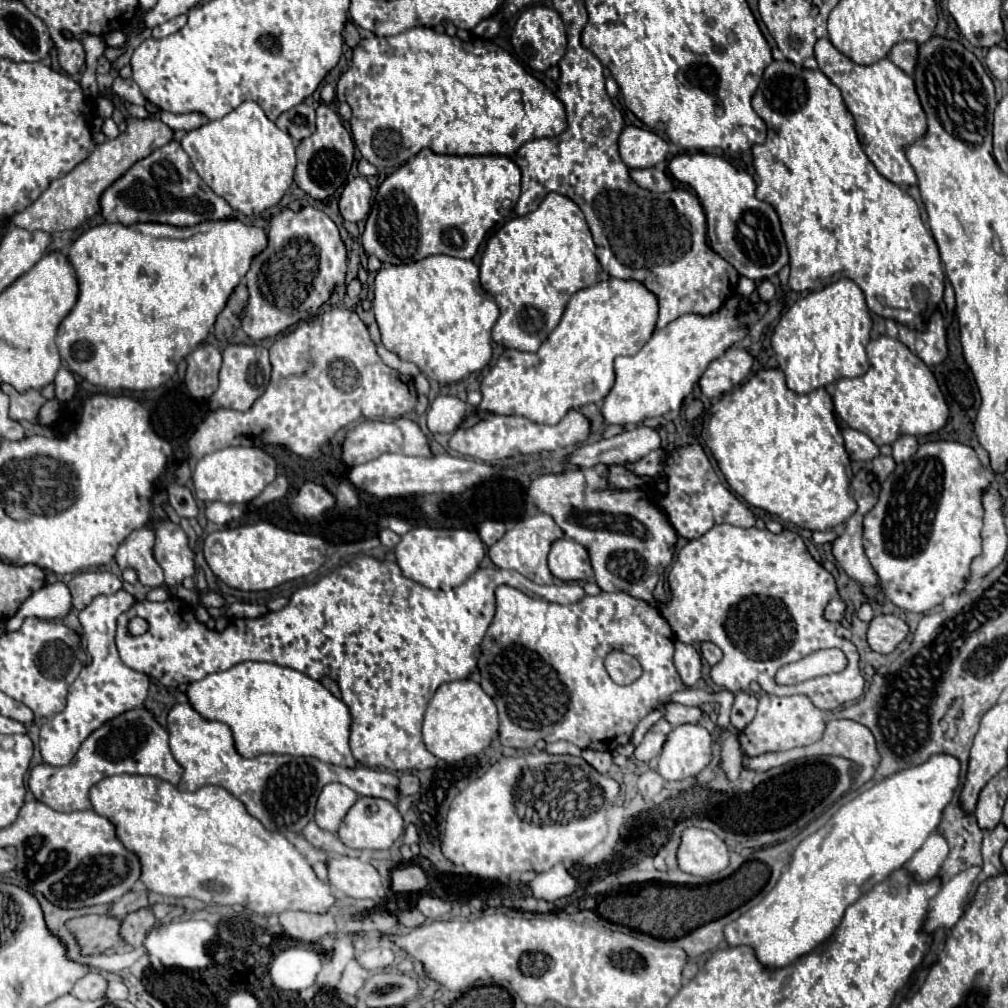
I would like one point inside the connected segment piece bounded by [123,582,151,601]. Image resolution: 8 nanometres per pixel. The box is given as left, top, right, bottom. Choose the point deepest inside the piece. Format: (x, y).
(139, 591)

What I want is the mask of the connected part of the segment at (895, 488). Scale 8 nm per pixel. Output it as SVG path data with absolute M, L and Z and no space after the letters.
M926 442L918 452L894 468L882 482L876 506L864 516L864 552L878 574L880 592L898 608L928 612L942 604L946 596L958 594L968 578L970 562L982 550L982 496L992 476L980 464L974 448L960 442Z

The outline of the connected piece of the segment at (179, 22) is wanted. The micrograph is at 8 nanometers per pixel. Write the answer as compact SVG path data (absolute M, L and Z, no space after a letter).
M182 14L182 16L176 16L176 18L172 18L172 20L164 22L164 24L160 24L160 26L154 26L154 28L152 28L152 38L160 40L160 38L166 38L166 36L178 32L178 30L186 24L186 20L188 20L188 18Z

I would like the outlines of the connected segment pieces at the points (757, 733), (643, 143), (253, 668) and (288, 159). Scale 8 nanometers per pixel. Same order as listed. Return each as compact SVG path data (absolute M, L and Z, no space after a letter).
M760 694L758 712L754 720L738 734L740 748L746 756L760 756L766 752L782 752L798 746L810 746L818 742L824 734L824 712L812 704L812 700L804 694L796 696L774 696L774 694Z
M626 126L618 138L618 152L628 168L650 168L666 160L668 144L652 130Z
M240 662L226 672L208 674L190 686L180 685L177 690L186 691L190 706L202 718L230 726L236 750L244 758L254 758L258 754L290 754L356 768L356 760L348 746L348 706L332 696L318 680L298 670L268 662Z
M242 102L238 108L234 108L230 114L226 114L220 120L212 120L196 130L190 130L182 136L180 146L190 156L190 162L198 176L220 196L224 198L234 210L252 216L260 214L266 208L272 208L278 204L278 200L284 196L284 192L292 184L294 166L296 166L296 148L288 132L282 132L272 120L266 118L264 110L256 102Z

